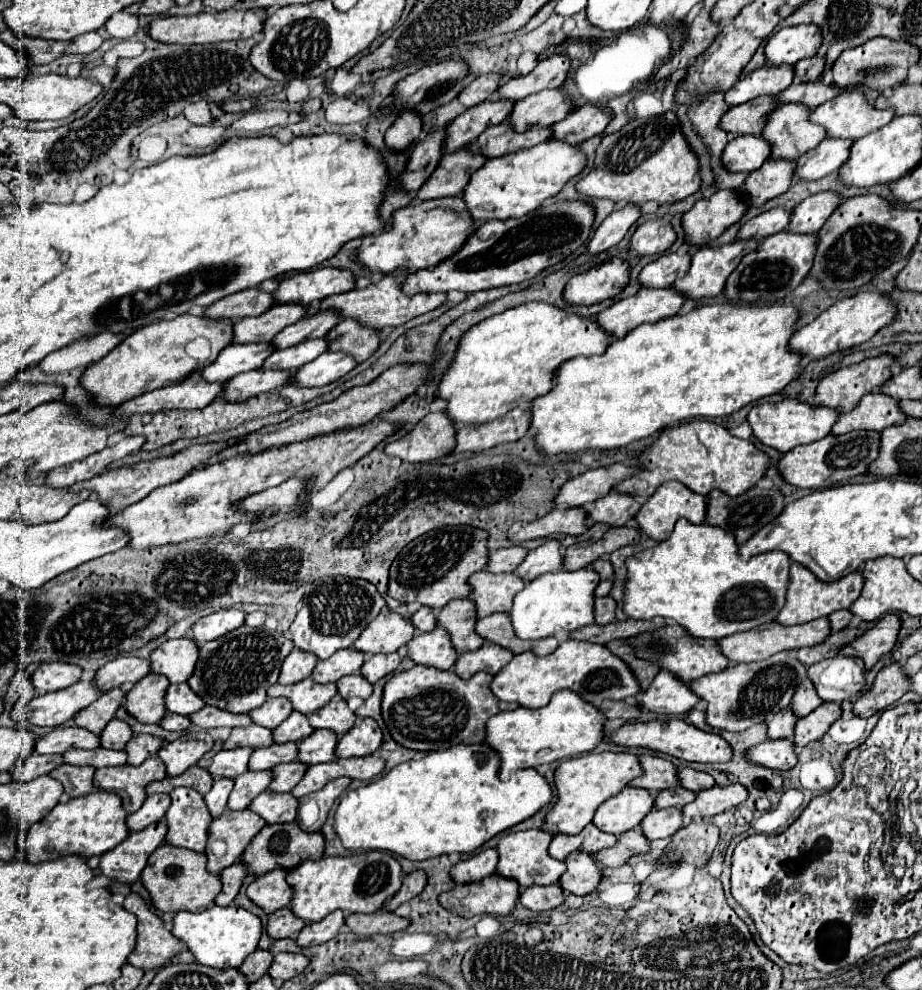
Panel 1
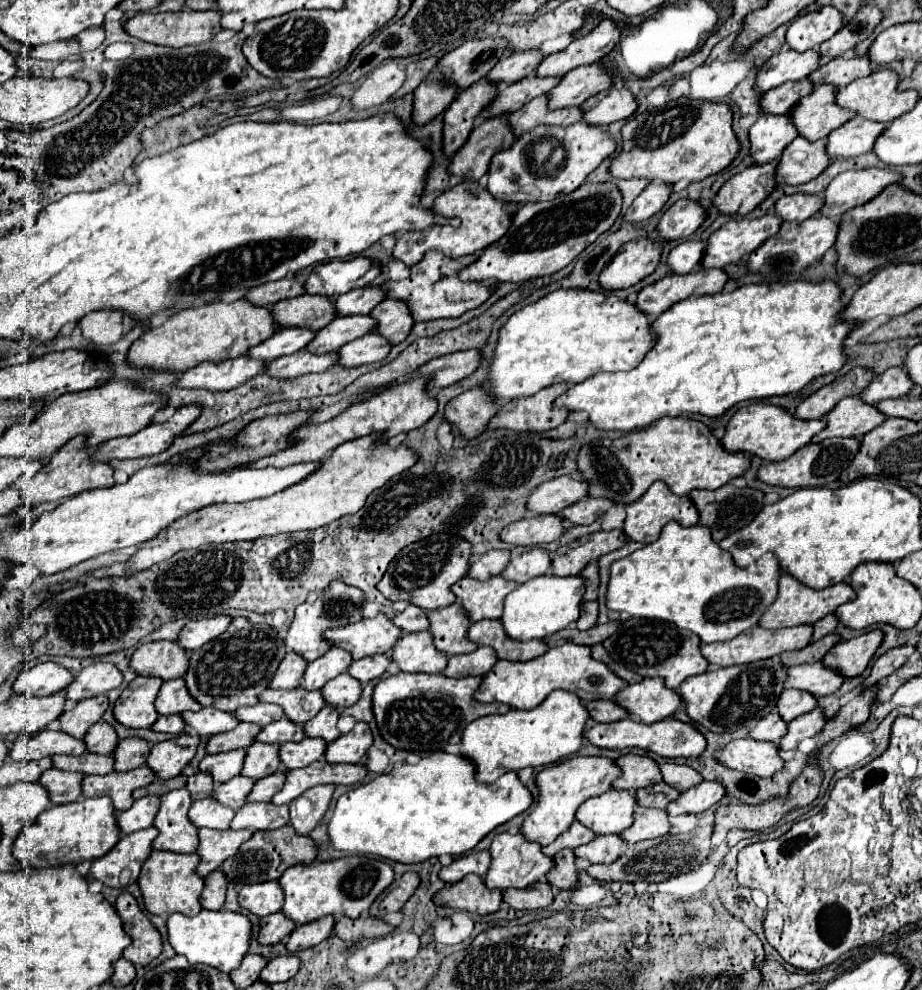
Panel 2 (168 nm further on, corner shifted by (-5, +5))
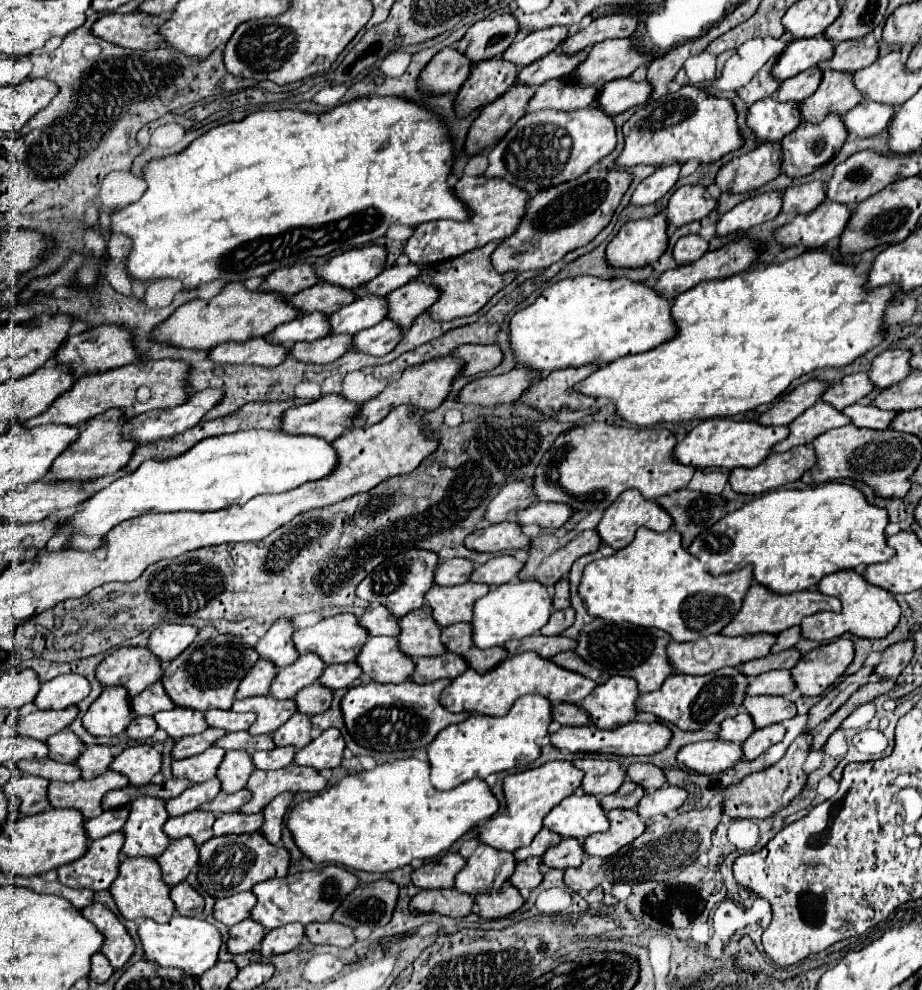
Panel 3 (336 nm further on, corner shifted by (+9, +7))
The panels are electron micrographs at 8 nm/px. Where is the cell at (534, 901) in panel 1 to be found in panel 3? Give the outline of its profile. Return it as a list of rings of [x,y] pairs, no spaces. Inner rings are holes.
[[[510,882],[504,884],[498,892],[486,892],[478,894],[474,898],[478,904],[478,914],[484,918],[502,918],[508,916],[524,906],[524,896],[520,894],[518,888],[514,888]]]

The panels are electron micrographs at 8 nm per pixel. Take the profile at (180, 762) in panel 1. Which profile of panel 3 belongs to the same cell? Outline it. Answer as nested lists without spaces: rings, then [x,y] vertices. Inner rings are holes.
[[[136,744],[122,750],[110,764],[112,770],[130,778],[130,784],[144,786],[150,784],[154,774],[160,772],[162,754],[150,744]]]

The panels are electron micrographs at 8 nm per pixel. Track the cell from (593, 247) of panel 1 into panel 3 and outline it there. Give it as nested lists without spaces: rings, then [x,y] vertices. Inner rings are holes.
[[[668,164],[666,168],[658,168],[652,176],[648,176],[638,184],[638,188],[630,198],[630,204],[634,206],[654,204],[676,184],[678,172],[680,172],[680,164]]]

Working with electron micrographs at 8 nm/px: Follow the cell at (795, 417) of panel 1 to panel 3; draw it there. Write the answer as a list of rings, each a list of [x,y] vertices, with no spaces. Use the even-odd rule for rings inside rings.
[[[712,418],[712,420],[700,422],[696,428],[692,428],[686,434],[686,438],[676,446],[674,456],[678,462],[684,462],[684,464],[690,464],[696,468],[708,468],[708,466],[754,468],[772,452],[774,444],[786,440],[788,434],[790,434],[788,426],[764,426],[758,422]]]

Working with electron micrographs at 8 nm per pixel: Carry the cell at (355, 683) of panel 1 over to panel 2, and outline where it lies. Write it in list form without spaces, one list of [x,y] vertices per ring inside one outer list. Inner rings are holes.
[[[340,674],[338,678],[332,678],[330,682],[326,682],[326,686],[320,692],[326,704],[342,710],[358,702],[362,684],[356,682],[356,678],[352,678],[350,674]]]

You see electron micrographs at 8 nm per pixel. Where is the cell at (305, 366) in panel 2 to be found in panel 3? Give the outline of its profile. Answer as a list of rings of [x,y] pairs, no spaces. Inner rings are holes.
[[[324,336],[314,342],[298,342],[288,348],[288,356],[304,364],[330,364],[352,346],[352,336]]]

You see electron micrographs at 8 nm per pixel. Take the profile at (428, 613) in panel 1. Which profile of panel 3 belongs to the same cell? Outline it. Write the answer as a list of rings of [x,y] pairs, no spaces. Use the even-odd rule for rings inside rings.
[[[376,606],[368,608],[366,614],[360,618],[360,624],[370,632],[370,636],[398,636],[400,634],[400,624],[398,618],[390,614],[388,608]]]

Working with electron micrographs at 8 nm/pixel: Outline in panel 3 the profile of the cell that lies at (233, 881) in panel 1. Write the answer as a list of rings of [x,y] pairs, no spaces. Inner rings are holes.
[[[180,882],[172,888],[170,898],[182,916],[200,916],[204,910],[204,898],[188,882]]]

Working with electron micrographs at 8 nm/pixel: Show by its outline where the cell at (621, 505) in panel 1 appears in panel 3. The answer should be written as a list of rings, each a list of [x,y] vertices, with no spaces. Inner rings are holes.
[[[536,502],[530,508],[518,514],[518,524],[538,524],[542,528],[560,528],[572,516],[572,508],[568,504],[556,502]]]

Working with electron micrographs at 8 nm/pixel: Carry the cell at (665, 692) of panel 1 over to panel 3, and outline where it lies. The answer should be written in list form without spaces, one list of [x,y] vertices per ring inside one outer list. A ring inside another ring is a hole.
[[[612,676],[608,682],[594,688],[586,700],[582,700],[582,708],[590,714],[592,722],[598,728],[612,730],[624,724],[630,724],[638,716],[636,708],[638,700],[638,684],[634,678]]]

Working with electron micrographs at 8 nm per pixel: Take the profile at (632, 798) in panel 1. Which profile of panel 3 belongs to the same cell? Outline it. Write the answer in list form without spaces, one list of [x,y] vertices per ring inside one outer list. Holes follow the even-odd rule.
[[[574,792],[552,808],[544,818],[544,826],[564,838],[586,838],[596,832],[606,832],[610,820],[596,796]]]

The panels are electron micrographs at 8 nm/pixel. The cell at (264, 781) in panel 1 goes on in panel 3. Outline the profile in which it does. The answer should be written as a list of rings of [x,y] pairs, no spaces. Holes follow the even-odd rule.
[[[218,778],[202,782],[202,784],[192,784],[180,796],[168,800],[166,802],[166,810],[170,812],[170,816],[192,812],[192,810],[200,808],[202,804],[206,804],[208,800],[214,800],[220,790],[222,790],[222,784],[220,784]]]

